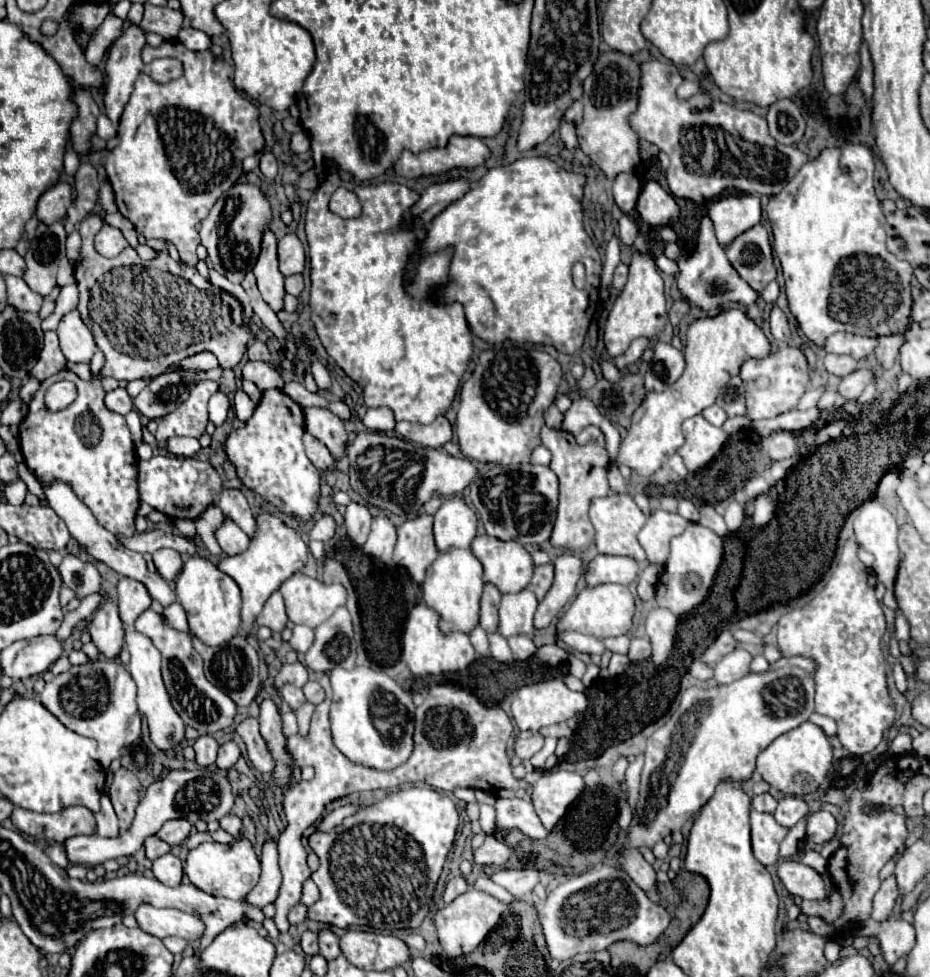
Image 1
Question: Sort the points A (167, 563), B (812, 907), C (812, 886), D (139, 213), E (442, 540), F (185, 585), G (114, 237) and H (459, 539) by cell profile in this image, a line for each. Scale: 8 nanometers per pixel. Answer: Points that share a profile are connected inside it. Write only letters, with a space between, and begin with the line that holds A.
A
B
C
D
E H
F
G

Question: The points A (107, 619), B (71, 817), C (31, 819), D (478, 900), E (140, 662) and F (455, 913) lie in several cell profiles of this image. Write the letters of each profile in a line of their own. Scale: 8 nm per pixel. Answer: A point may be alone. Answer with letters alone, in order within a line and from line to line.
A
B C
D F
E

